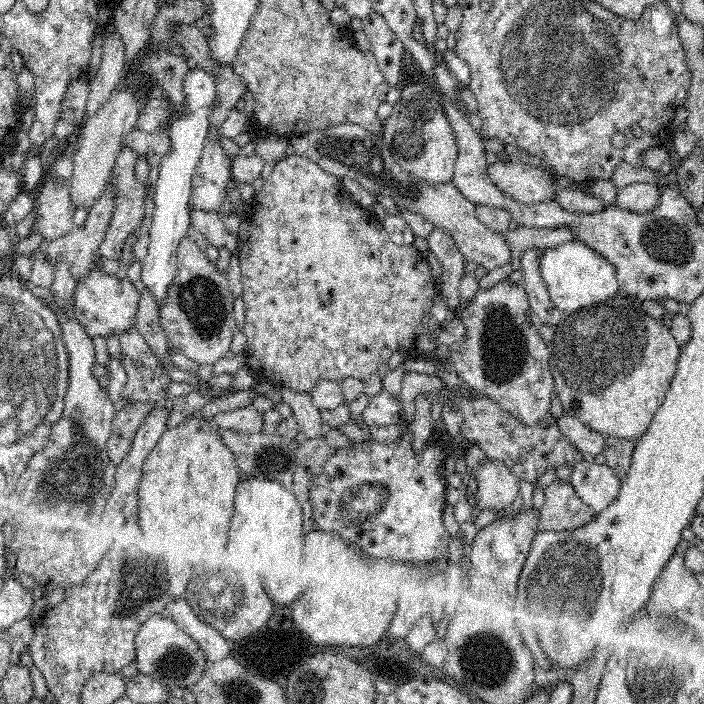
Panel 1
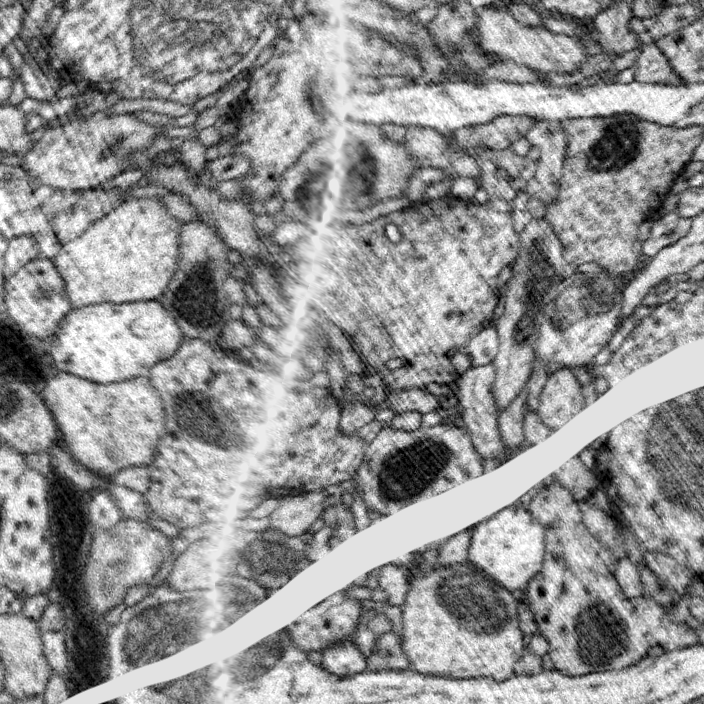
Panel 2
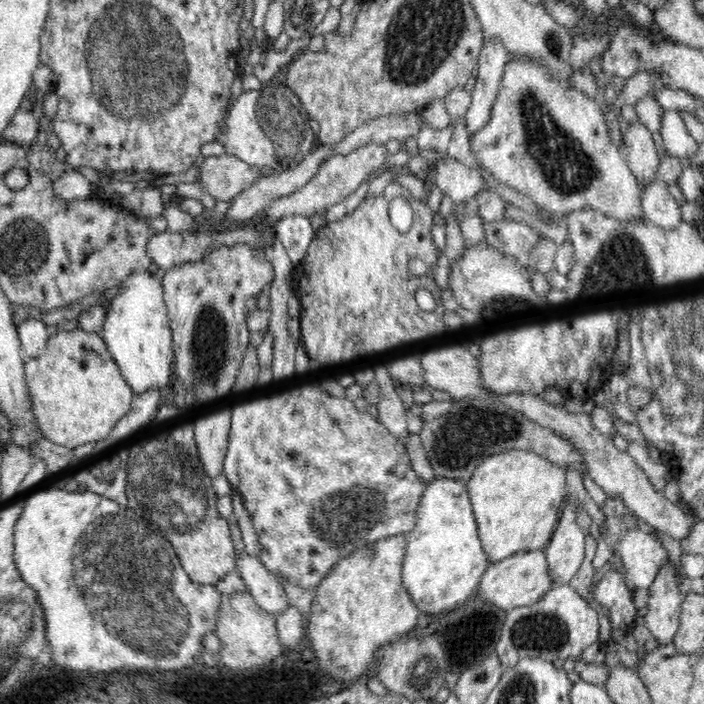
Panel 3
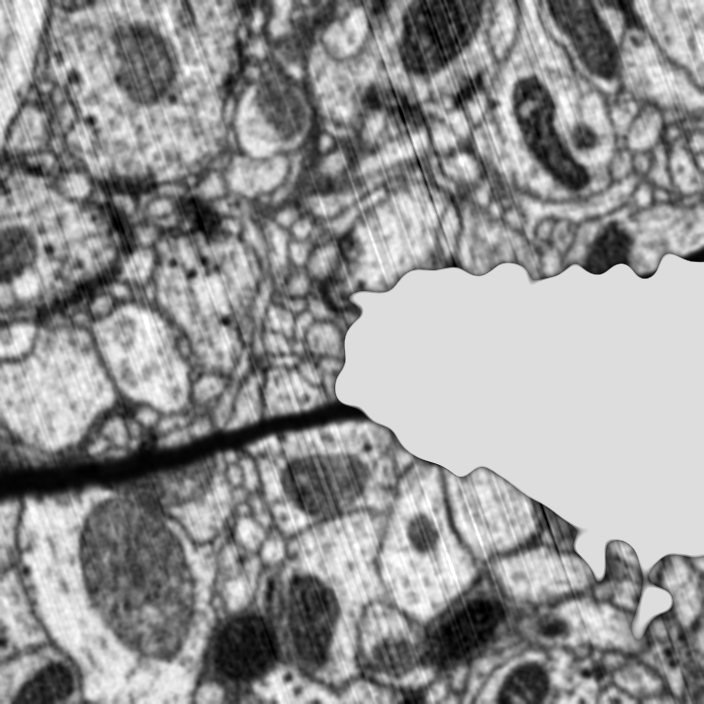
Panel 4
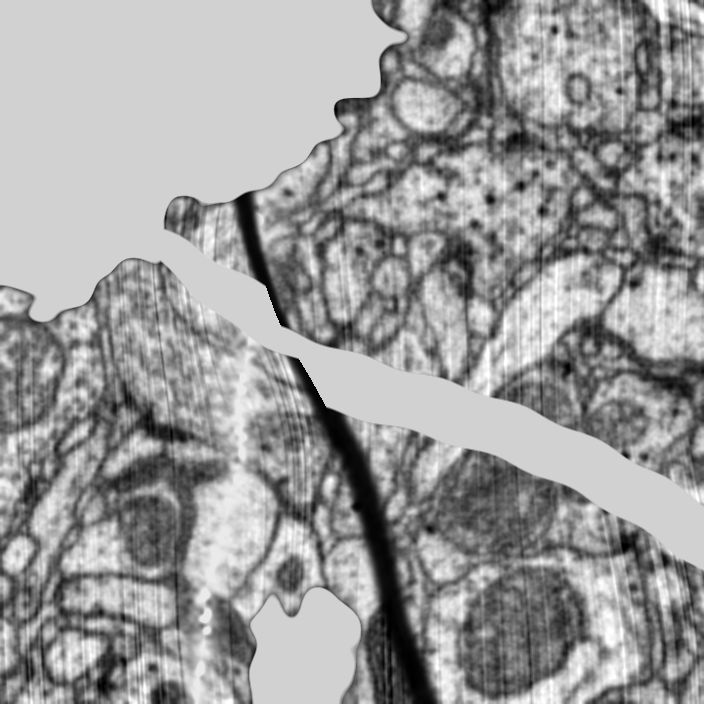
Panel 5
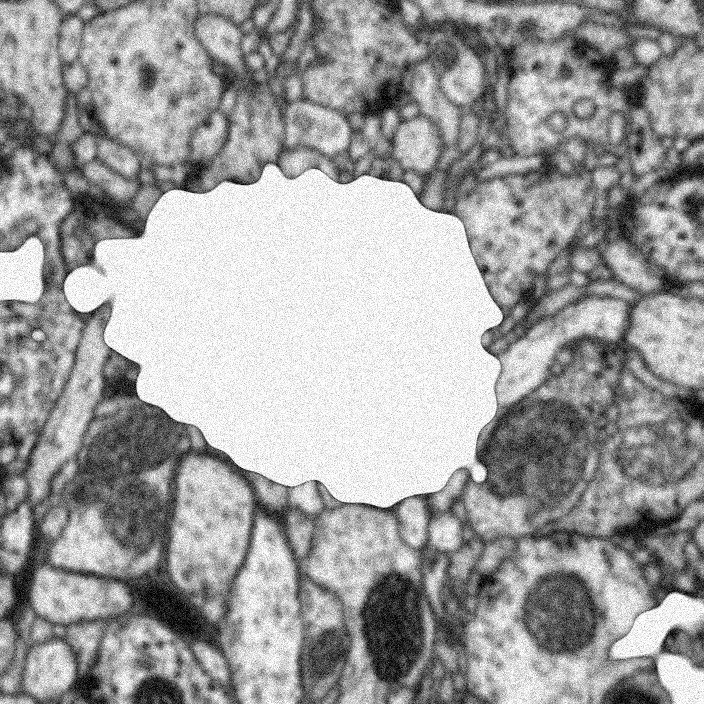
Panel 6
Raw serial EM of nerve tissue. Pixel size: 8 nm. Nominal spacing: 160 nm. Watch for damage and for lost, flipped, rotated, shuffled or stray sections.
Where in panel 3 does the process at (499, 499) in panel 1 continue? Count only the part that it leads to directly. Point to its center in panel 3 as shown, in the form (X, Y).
(210, 430)

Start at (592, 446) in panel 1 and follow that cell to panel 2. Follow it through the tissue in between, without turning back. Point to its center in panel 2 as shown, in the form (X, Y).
(393, 581)

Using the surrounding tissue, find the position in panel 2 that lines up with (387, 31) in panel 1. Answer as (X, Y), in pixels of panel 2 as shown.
(655, 243)

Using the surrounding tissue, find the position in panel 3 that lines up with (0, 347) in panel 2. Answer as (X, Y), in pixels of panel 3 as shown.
(468, 641)

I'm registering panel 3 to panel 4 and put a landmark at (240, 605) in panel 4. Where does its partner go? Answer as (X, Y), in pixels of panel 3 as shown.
(254, 649)

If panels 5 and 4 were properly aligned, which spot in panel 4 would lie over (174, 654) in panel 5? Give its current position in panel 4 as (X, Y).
(538, 627)

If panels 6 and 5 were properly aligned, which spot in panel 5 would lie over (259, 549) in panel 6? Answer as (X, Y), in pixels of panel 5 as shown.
(280, 555)

